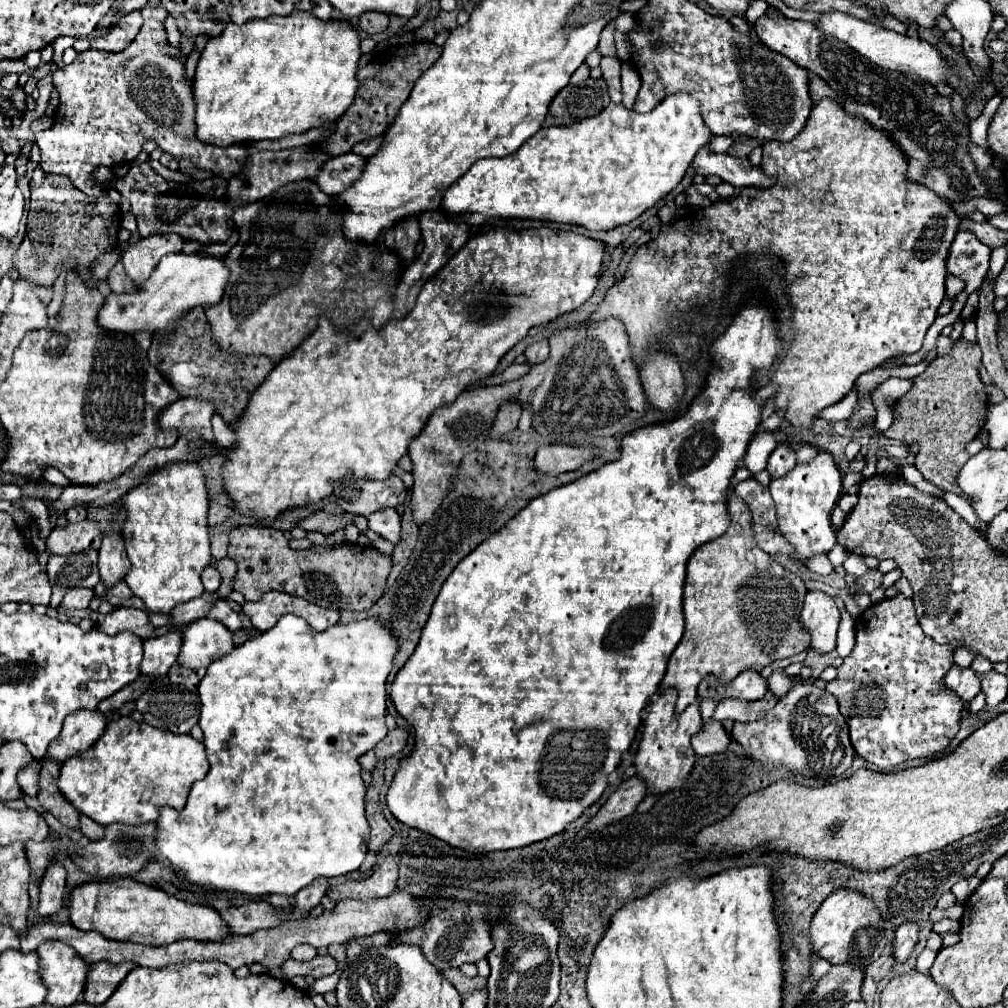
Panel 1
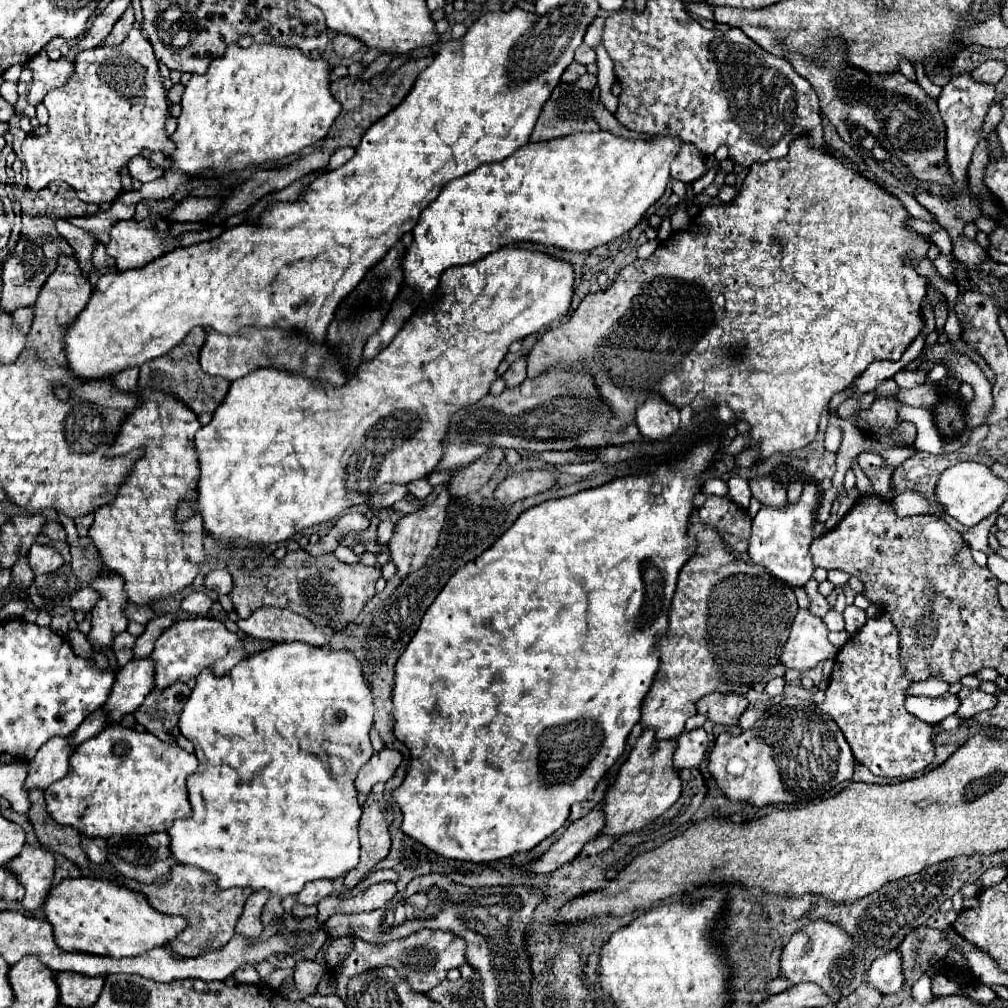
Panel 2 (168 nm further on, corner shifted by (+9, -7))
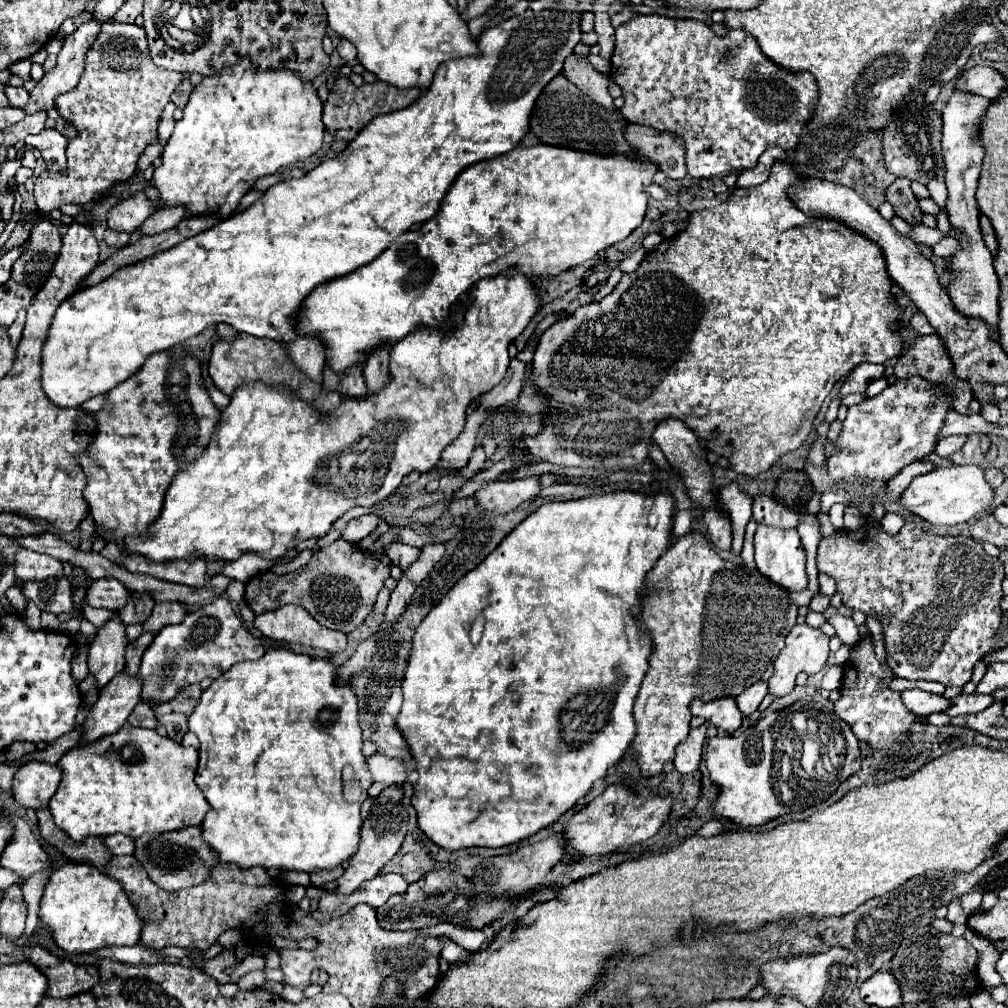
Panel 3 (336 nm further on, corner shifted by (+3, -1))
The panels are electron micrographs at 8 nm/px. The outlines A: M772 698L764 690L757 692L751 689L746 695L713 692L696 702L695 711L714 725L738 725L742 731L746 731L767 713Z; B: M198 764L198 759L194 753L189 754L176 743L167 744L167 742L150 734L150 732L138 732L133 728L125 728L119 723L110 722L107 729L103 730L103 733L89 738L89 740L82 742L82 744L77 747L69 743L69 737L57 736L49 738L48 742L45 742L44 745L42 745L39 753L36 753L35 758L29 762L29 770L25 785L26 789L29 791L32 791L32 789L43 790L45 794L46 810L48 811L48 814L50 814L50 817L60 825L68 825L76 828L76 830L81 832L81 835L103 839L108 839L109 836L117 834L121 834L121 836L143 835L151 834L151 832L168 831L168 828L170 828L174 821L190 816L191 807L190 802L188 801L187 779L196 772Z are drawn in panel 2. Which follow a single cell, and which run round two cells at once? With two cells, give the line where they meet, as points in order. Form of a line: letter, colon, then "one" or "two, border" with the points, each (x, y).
A: two, border (745, 695), (748, 704), (738, 716), (737, 724)
B: two, border (75, 747), (68, 761), (67, 772), (61, 778), (56, 779), (44, 791)

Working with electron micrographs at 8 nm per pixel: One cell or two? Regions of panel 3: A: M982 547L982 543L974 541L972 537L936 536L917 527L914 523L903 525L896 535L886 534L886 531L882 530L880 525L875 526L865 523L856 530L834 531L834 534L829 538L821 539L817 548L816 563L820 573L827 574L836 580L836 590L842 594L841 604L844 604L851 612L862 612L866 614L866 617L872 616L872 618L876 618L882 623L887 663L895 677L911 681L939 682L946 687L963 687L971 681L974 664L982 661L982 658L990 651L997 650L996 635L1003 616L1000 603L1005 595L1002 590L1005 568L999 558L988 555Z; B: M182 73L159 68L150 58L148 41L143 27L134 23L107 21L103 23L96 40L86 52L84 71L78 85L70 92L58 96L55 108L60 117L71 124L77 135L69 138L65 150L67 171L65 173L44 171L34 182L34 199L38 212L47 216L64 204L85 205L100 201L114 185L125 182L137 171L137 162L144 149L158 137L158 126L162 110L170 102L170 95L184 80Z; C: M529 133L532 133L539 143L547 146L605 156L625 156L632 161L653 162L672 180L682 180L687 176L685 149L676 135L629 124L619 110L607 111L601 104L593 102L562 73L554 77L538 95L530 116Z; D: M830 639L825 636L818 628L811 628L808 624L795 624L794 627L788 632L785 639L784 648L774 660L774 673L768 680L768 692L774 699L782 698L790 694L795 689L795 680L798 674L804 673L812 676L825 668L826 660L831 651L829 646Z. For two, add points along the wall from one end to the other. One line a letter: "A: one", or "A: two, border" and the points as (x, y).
A: one
B: one
C: two, border (628, 122), (623, 131), (625, 139), (645, 160)
D: one

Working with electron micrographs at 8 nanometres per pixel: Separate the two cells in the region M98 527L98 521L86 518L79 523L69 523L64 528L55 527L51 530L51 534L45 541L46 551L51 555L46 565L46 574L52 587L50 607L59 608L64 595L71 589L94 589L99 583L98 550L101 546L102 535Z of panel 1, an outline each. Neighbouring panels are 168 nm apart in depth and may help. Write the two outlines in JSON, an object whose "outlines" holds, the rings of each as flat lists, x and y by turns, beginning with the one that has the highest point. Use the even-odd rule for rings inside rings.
{"outlines":[[[87,518,64,528,55,527,45,541,46,551,51,556,65,556,89,549,99,550,102,535,98,527,98,521]],[[96,549,65,556,50,556,48,560,46,574,52,587,50,607,59,608,67,591,74,588,94,589,100,581]]]}

